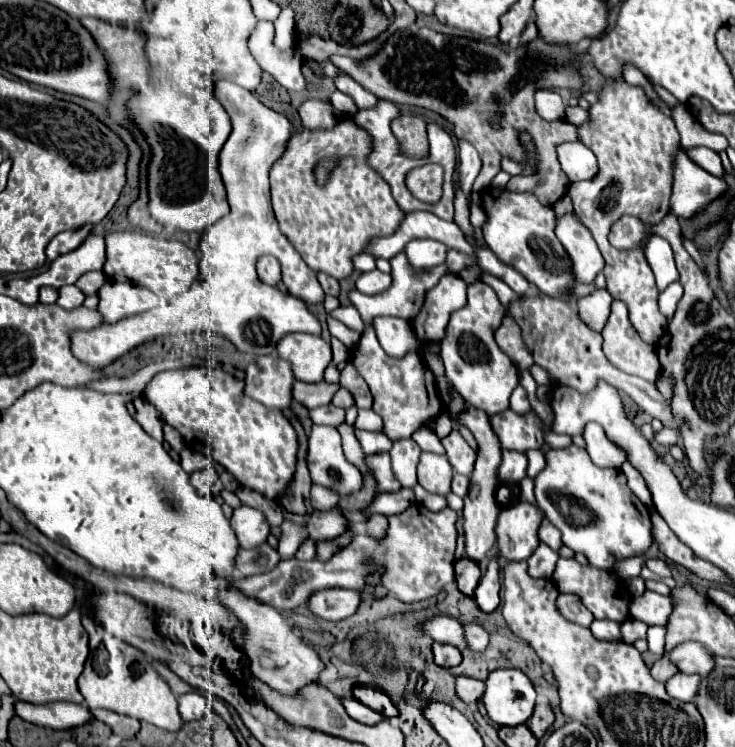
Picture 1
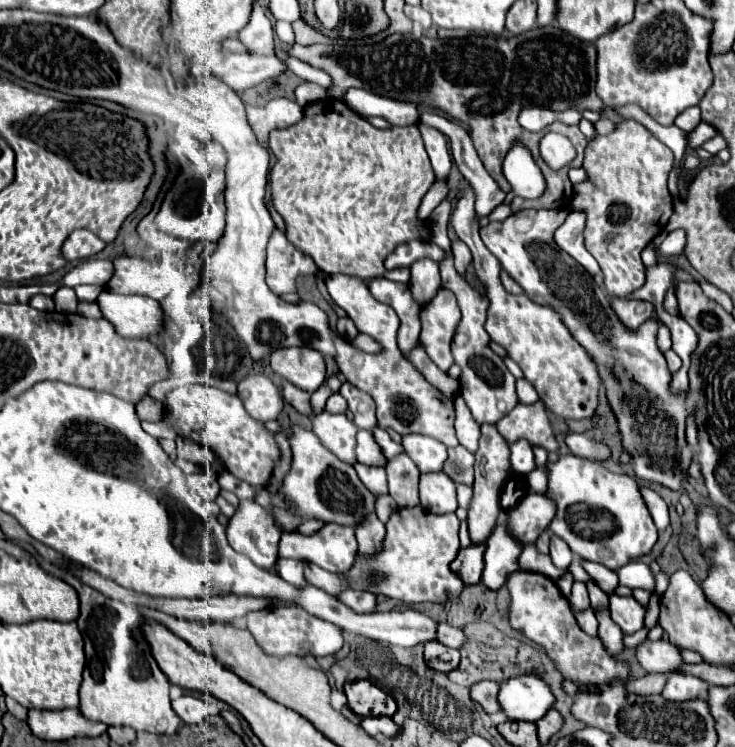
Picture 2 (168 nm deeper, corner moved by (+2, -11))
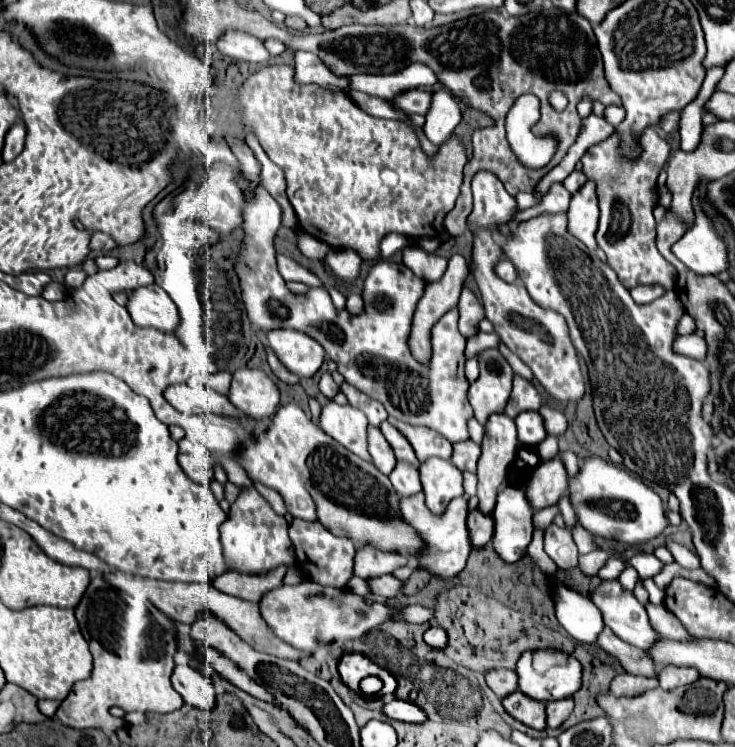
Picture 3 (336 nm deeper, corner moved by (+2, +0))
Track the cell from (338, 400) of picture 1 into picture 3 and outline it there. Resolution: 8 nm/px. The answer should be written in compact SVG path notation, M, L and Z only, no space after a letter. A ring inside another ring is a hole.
M322 374L322 378L320 378L320 392L328 398L328 400L332 400L338 392L340 392L340 386L332 380L332 376L330 374Z

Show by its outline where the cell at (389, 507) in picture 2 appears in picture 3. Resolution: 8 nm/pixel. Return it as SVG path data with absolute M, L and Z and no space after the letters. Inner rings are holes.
M330 400L322 408L318 424L326 434L330 434L344 448L348 448L350 452L354 452L356 456L360 456L366 462L372 460L366 450L368 422L366 422L366 416L358 408L354 408L350 404L340 406L334 400Z

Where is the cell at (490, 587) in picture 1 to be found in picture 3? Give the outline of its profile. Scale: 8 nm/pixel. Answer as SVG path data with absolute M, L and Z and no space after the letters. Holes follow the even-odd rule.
M504 486L498 494L494 512L492 546L506 564L514 564L526 556L532 540L532 508L522 488Z

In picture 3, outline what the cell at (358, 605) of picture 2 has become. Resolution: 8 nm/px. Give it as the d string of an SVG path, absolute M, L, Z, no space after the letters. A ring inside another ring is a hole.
M380 576L380 578L370 578L368 580L368 588L372 594L378 596L386 596L386 598L394 598L400 594L402 582L396 580L394 576Z

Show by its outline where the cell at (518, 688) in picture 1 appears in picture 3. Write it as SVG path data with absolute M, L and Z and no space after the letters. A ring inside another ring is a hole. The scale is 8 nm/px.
M524 652L516 664L518 690L524 692L524 696L538 702L550 702L570 698L580 688L582 668L576 658L570 656L566 664L556 664L540 674L534 670L534 654L536 652Z

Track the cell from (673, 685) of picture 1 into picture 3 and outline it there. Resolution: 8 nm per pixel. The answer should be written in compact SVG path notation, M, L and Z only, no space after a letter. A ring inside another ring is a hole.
M666 666L660 674L658 674L658 680L660 680L660 686L664 690L672 690L672 688L678 688L678 686L686 686L686 684L692 684L694 680L700 678L700 672L696 668L674 668L674 666Z

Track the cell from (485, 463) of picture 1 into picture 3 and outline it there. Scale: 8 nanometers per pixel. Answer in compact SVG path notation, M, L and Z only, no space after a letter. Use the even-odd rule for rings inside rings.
M506 414L490 416L484 430L486 432L484 432L484 440L482 440L482 456L478 460L478 510L482 514L490 514L496 504L498 488L506 480L506 470L508 470L510 462L516 458L518 438L516 438L516 424Z

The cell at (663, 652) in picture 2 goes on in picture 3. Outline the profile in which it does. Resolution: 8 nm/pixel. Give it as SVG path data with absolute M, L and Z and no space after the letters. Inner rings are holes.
M618 580L602 582L594 592L592 602L600 608L604 624L624 642L646 650L654 640L660 640L660 634L652 628L644 606L632 592L624 592Z

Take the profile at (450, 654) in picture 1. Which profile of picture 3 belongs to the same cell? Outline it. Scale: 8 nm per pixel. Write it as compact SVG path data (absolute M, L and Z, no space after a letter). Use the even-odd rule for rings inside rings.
M430 626L426 632L424 632L424 642L432 648L438 648L438 650L444 650L444 644L448 642L448 636L444 632L444 628L440 626Z

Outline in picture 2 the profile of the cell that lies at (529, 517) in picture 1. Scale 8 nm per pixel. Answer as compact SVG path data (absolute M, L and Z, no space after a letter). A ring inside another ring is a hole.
M528 493L508 511L506 523L522 543L534 543L556 515L556 503L544 493Z

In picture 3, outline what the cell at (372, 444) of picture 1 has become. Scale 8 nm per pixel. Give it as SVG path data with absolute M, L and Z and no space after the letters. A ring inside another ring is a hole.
M368 426L368 452L374 460L374 466L382 472L382 474L390 474L394 470L396 464L396 456L390 448L390 444L386 442L386 438L382 436L380 428Z

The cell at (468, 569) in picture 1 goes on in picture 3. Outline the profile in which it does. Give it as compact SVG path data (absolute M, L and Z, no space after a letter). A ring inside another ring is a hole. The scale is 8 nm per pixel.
M472 510L468 514L468 530L472 548L484 548L484 544L492 538L492 516L484 516L480 510Z

